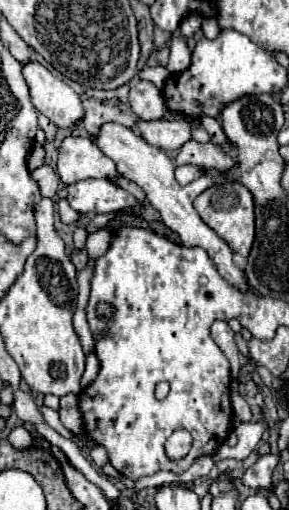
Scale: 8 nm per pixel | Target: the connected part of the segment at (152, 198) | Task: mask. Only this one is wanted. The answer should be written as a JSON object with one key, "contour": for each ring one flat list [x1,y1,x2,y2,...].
{"contour":[[104,124,102,130,100,130,100,136,96,138,96,144,100,146,100,150,110,158,114,160,116,164,116,170,120,176,128,178,130,182,138,184,148,202,160,212,162,216,162,222,180,236,182,244,184,246,200,246,208,252,208,256,212,258,212,262,216,264,218,272,238,290,248,290,248,282,244,278,244,272,240,268,234,266,232,262,232,250,230,246,208,226,204,224,204,220,198,216,196,208,194,208,194,198,198,194,202,194,214,180,216,176,220,176,222,172,218,170,208,170,204,176,196,178,194,182,186,184,186,186,180,186,174,178,174,164,168,156,164,156,164,152,160,148,154,148,150,146,146,140,142,140,142,136,138,136,134,130,126,128,126,126,120,126,120,124]]}

